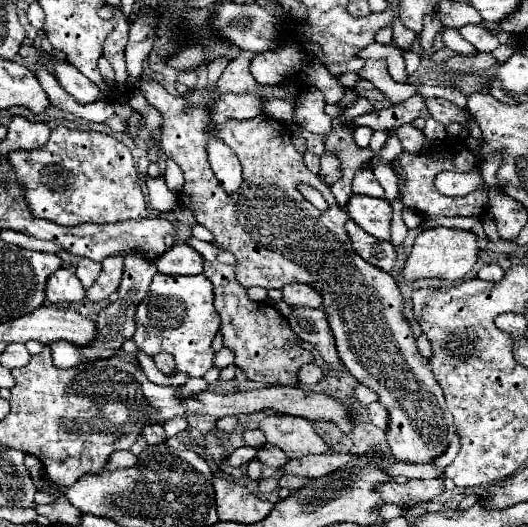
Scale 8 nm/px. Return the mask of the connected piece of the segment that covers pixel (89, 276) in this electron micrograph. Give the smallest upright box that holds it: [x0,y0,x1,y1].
[76,259,102,289]

